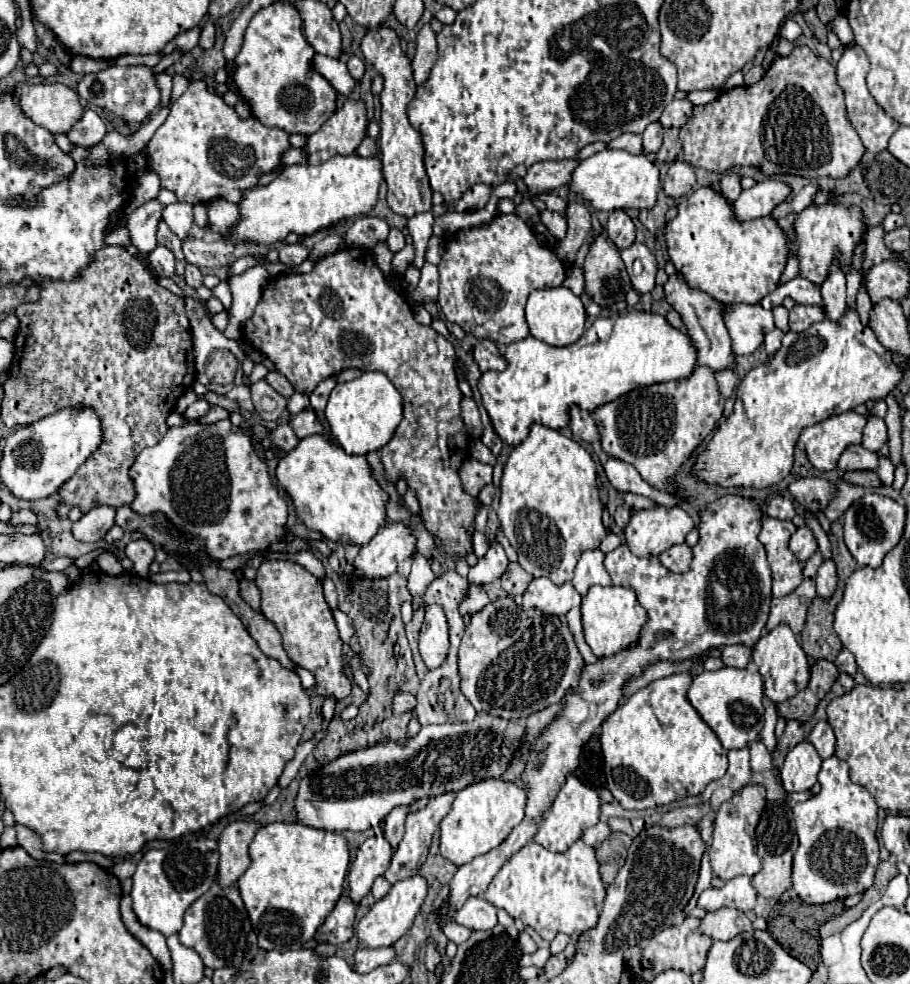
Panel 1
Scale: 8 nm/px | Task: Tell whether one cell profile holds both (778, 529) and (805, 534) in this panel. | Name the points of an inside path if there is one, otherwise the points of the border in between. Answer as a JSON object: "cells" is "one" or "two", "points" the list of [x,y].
{"cells":"two","points":[[797,528],[797,531],[790,537],[789,548],[795,555],[795,558],[803,564]]}

